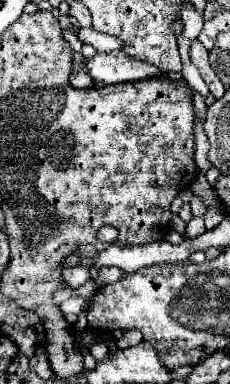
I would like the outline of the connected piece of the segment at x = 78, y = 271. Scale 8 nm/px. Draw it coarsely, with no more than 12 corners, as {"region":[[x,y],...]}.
{"region":[[86,266],[64,268],[62,278],[70,288],[90,280]]}

